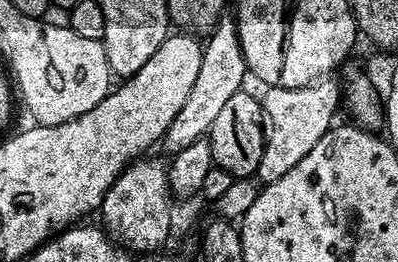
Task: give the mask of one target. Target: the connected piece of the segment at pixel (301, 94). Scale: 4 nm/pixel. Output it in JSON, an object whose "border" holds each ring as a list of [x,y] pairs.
{"border":[[[333,78],[320,79],[313,85],[299,89],[285,89],[268,87],[261,96],[263,103],[263,150],[261,161],[258,164],[256,177],[260,183],[267,185],[285,176],[290,168],[296,166],[306,153],[317,144],[321,136],[329,130],[334,123],[333,116],[341,104],[341,86],[333,81]]]}

